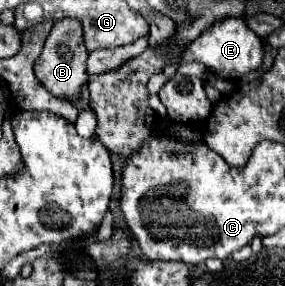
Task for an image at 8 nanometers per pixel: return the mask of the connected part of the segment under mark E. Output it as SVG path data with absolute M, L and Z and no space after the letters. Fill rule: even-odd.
M222 18L220 22L214 22L208 30L204 30L190 46L182 52L180 62L200 62L210 72L214 72L220 78L236 80L246 72L256 70L262 64L262 40L248 28L244 18Z

